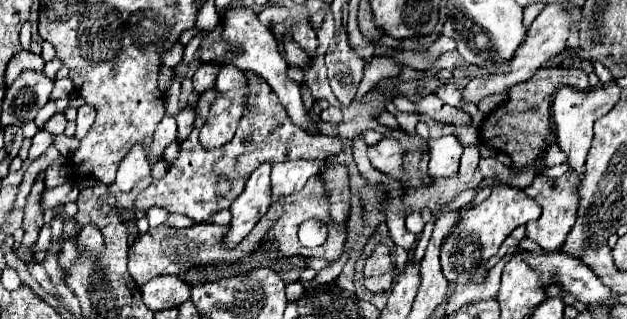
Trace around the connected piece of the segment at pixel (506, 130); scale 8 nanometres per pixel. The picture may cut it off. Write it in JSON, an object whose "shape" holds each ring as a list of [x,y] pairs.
{"shape":[[[563,67],[539,69],[529,81],[513,85],[509,89],[509,101],[505,105],[501,105],[497,111],[493,111],[483,121],[483,127],[479,131],[481,143],[489,145],[501,153],[507,153],[513,159],[511,169],[515,169],[515,171],[537,163],[545,155],[545,149],[551,143],[551,135],[555,135],[553,121],[551,121],[551,103],[553,103],[553,95],[557,93],[559,87],[587,91],[589,81],[581,69],[563,69]]]}

